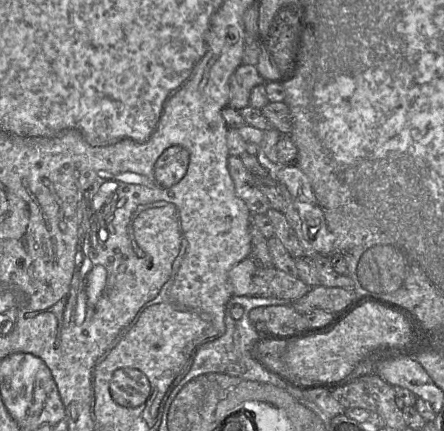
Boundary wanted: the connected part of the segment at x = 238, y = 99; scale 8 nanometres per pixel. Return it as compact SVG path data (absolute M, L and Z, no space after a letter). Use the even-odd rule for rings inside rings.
M240 64L229 81L228 106L236 110L242 110L247 107L251 90L265 82L256 66Z

